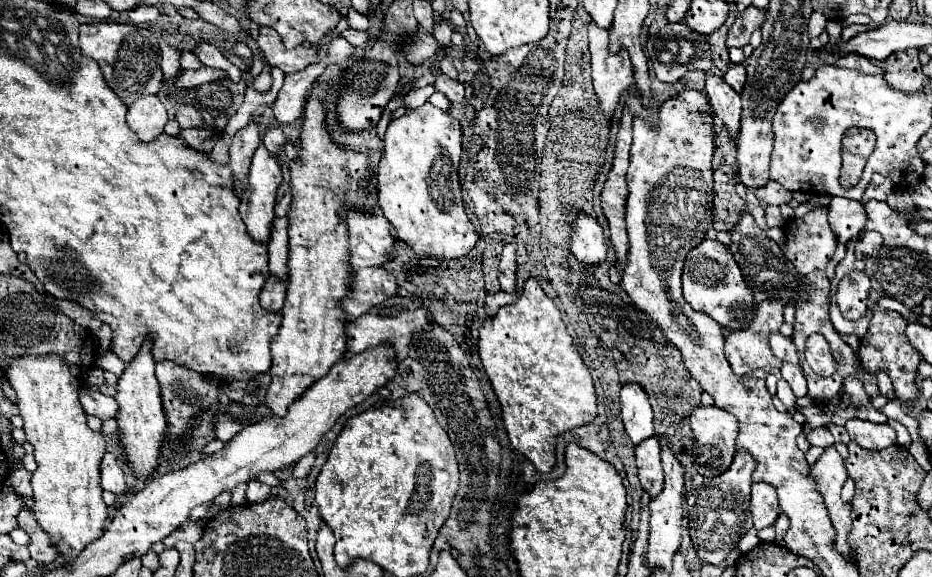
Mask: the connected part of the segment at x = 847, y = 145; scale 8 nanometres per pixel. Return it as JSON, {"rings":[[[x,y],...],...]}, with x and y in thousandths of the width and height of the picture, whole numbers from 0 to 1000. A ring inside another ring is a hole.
{"rings":[[[913,220],[905,241],[905,289],[902,289],[902,321],[915,324],[924,310],[930,272],[939,258],[939,231],[935,224]]]}

